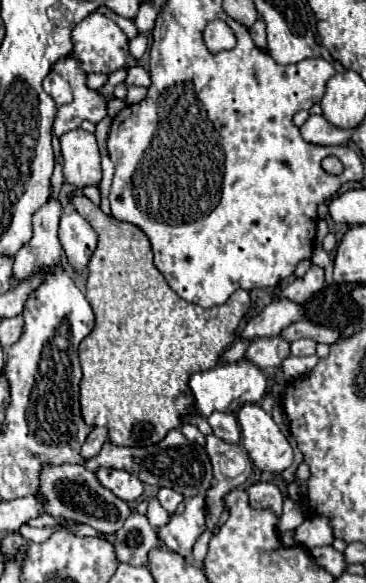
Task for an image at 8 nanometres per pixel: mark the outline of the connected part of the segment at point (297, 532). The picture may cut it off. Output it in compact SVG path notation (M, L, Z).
M309 516L301 526L293 530L295 544L311 550L315 546L329 546L333 542L333 532L329 520L323 516Z

